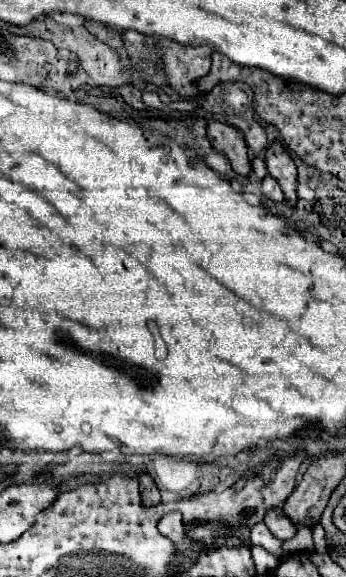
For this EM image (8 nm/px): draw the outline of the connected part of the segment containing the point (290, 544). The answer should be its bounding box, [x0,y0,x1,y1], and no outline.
[285,526,313,554]

